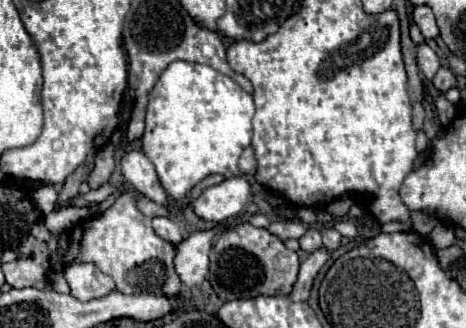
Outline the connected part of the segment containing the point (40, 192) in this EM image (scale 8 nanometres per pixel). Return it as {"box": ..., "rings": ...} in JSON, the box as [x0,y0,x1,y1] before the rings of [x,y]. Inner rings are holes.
{"box":[32,186,58,216],"rings":[[[40,186],[38,190],[34,190],[32,194],[32,200],[34,200],[34,206],[36,210],[46,216],[48,212],[52,212],[52,206],[55,204],[58,198],[58,192],[54,186]]]}

